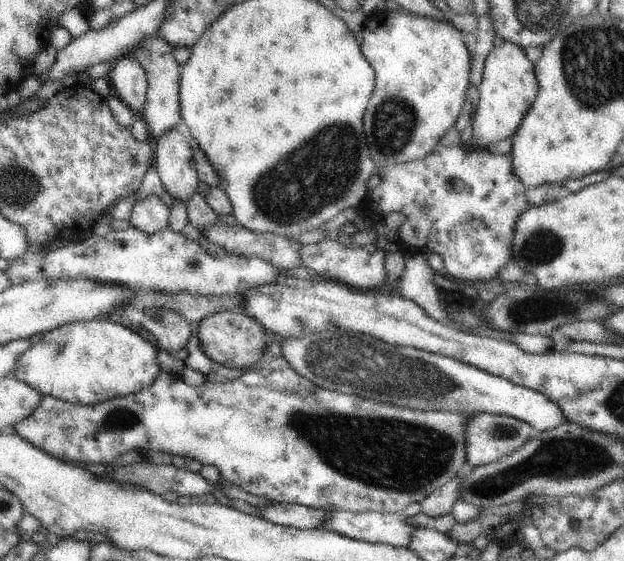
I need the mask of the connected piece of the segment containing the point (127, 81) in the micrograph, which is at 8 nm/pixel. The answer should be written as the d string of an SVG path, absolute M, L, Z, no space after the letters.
M123 56L115 61L108 73L112 87L120 100L140 117L144 110L148 79L145 70L137 63L133 56Z

